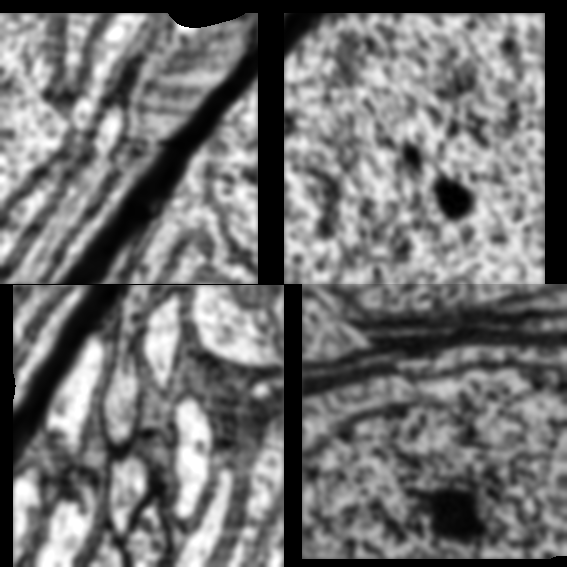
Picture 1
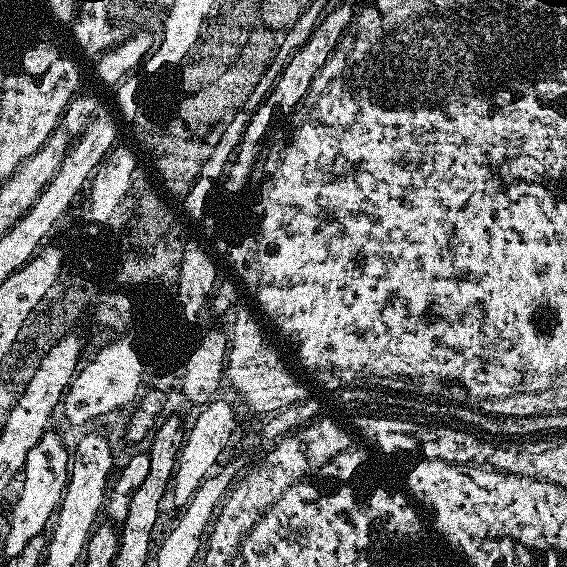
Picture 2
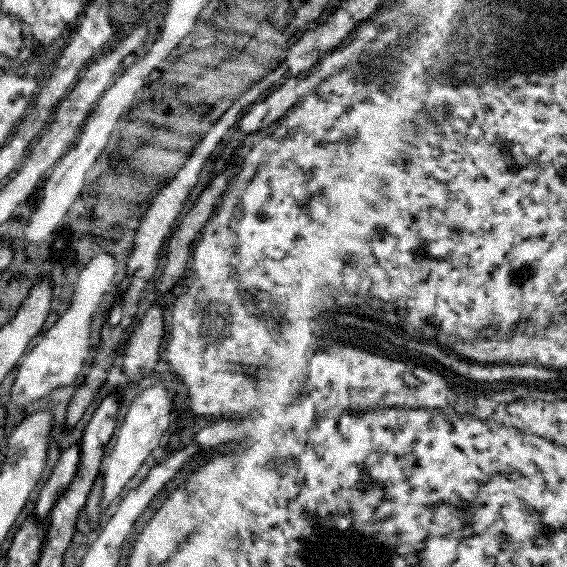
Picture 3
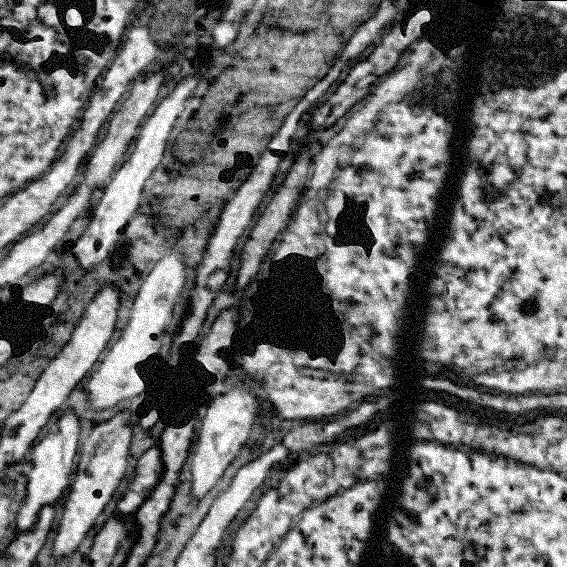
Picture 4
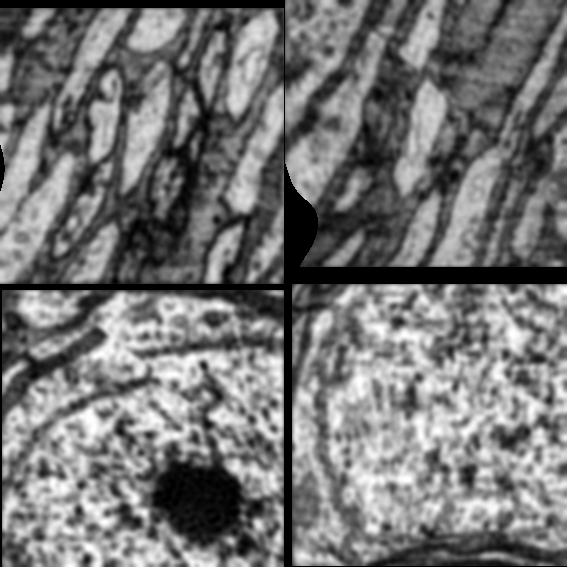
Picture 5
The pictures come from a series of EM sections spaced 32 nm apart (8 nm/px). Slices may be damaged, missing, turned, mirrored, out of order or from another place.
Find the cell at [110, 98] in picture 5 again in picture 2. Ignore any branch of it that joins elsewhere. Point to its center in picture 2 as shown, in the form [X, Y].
[46, 469]

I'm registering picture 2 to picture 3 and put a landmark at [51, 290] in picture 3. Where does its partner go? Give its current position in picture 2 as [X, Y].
[98, 307]

